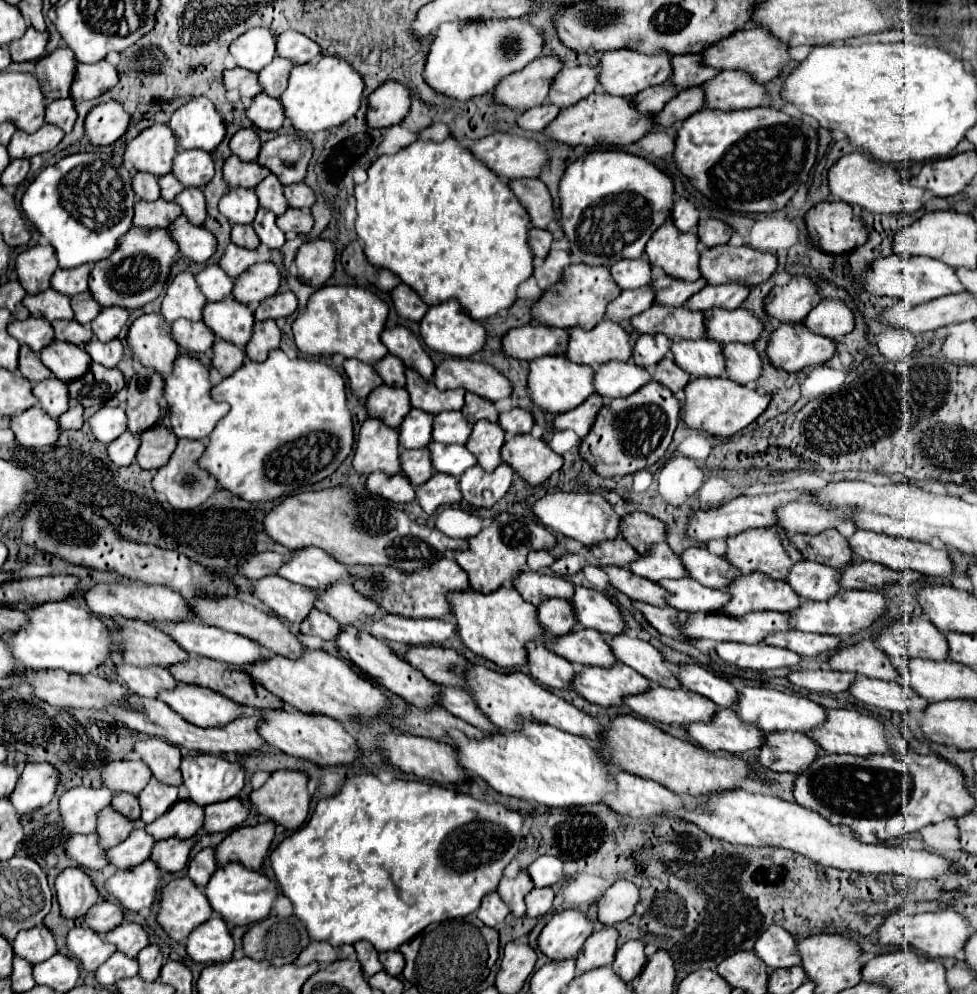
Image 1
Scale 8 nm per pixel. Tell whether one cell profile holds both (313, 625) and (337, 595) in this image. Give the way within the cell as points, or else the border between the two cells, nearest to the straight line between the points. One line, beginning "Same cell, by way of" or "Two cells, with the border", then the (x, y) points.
Two cells, with the border (315, 609), (321, 610), (322, 612), (329, 614), (330, 616), (332, 616), (334, 620), (337, 620), (341, 624), (341, 626)

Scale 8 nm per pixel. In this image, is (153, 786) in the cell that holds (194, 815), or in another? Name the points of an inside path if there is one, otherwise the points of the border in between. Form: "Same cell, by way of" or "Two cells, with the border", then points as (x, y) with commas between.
Two cells, with the border (142, 825), (151, 824), (154, 820), (168, 812), (179, 801)

